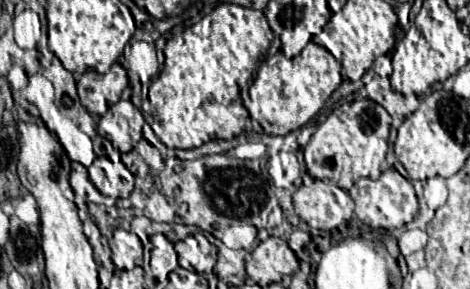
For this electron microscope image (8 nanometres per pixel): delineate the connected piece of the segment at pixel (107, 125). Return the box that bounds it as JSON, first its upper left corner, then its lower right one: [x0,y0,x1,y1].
[98,99,145,153]

